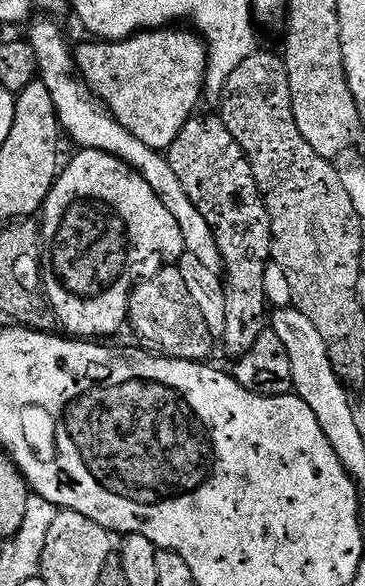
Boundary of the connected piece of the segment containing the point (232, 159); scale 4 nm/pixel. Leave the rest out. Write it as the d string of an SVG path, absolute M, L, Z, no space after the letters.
M221 117L190 118L170 145L168 157L172 164L172 172L184 184L184 192L200 208L200 216L208 220L208 228L212 228L212 236L216 236L216 248L220 248L224 267L224 285L226 288L226 311L224 312L224 332L220 335L220 346L226 349L230 360L236 360L256 344L256 336L268 328L268 303L264 292L264 272L271 265L270 257L270 217L266 211L264 195L259 190L250 161L236 144L232 132L223 124Z

